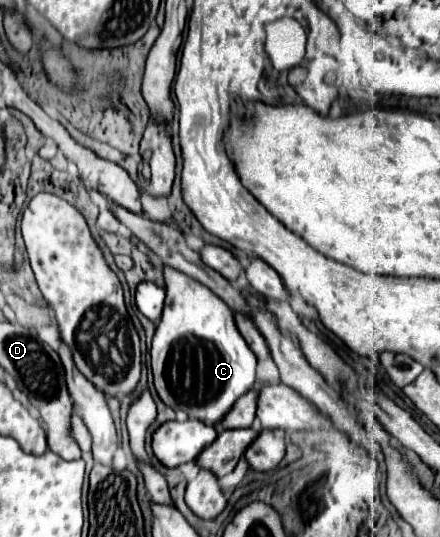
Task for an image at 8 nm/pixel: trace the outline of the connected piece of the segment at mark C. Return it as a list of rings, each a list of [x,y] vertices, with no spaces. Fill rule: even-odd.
[[[165,268],[165,282],[165,308],[151,344],[151,368],[155,390],[169,408],[183,410],[189,418],[197,418],[209,426],[215,426],[225,418],[235,400],[253,388],[257,358],[245,344],[243,336],[237,332],[231,308],[213,292],[209,292],[209,288],[197,284],[197,280],[189,280],[189,276],[185,276],[183,272],[173,272],[173,268]]]

